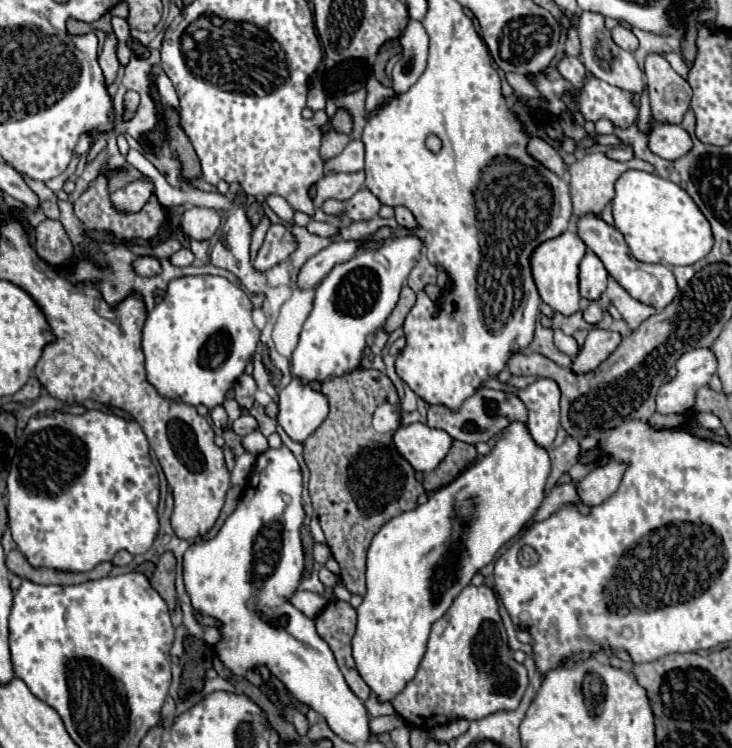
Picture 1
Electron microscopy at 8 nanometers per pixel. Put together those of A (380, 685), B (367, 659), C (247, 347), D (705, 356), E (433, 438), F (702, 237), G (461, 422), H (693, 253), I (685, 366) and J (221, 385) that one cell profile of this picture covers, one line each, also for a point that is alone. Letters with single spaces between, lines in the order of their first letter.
A B
C J
D I
E
F H
G

